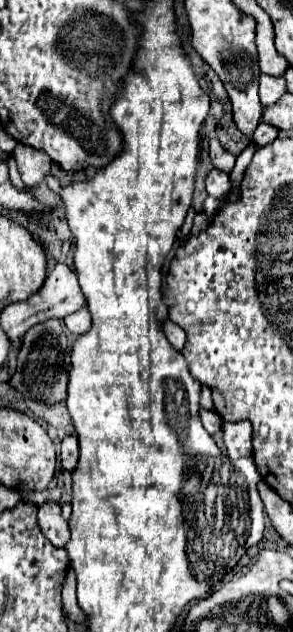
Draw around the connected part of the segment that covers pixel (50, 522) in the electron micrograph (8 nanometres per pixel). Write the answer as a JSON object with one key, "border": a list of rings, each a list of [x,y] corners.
{"border":[[[44,502],[38,510],[38,522],[46,538],[54,542],[54,546],[66,546],[70,540],[70,530],[68,522],[60,514],[60,504],[58,502]]]}

